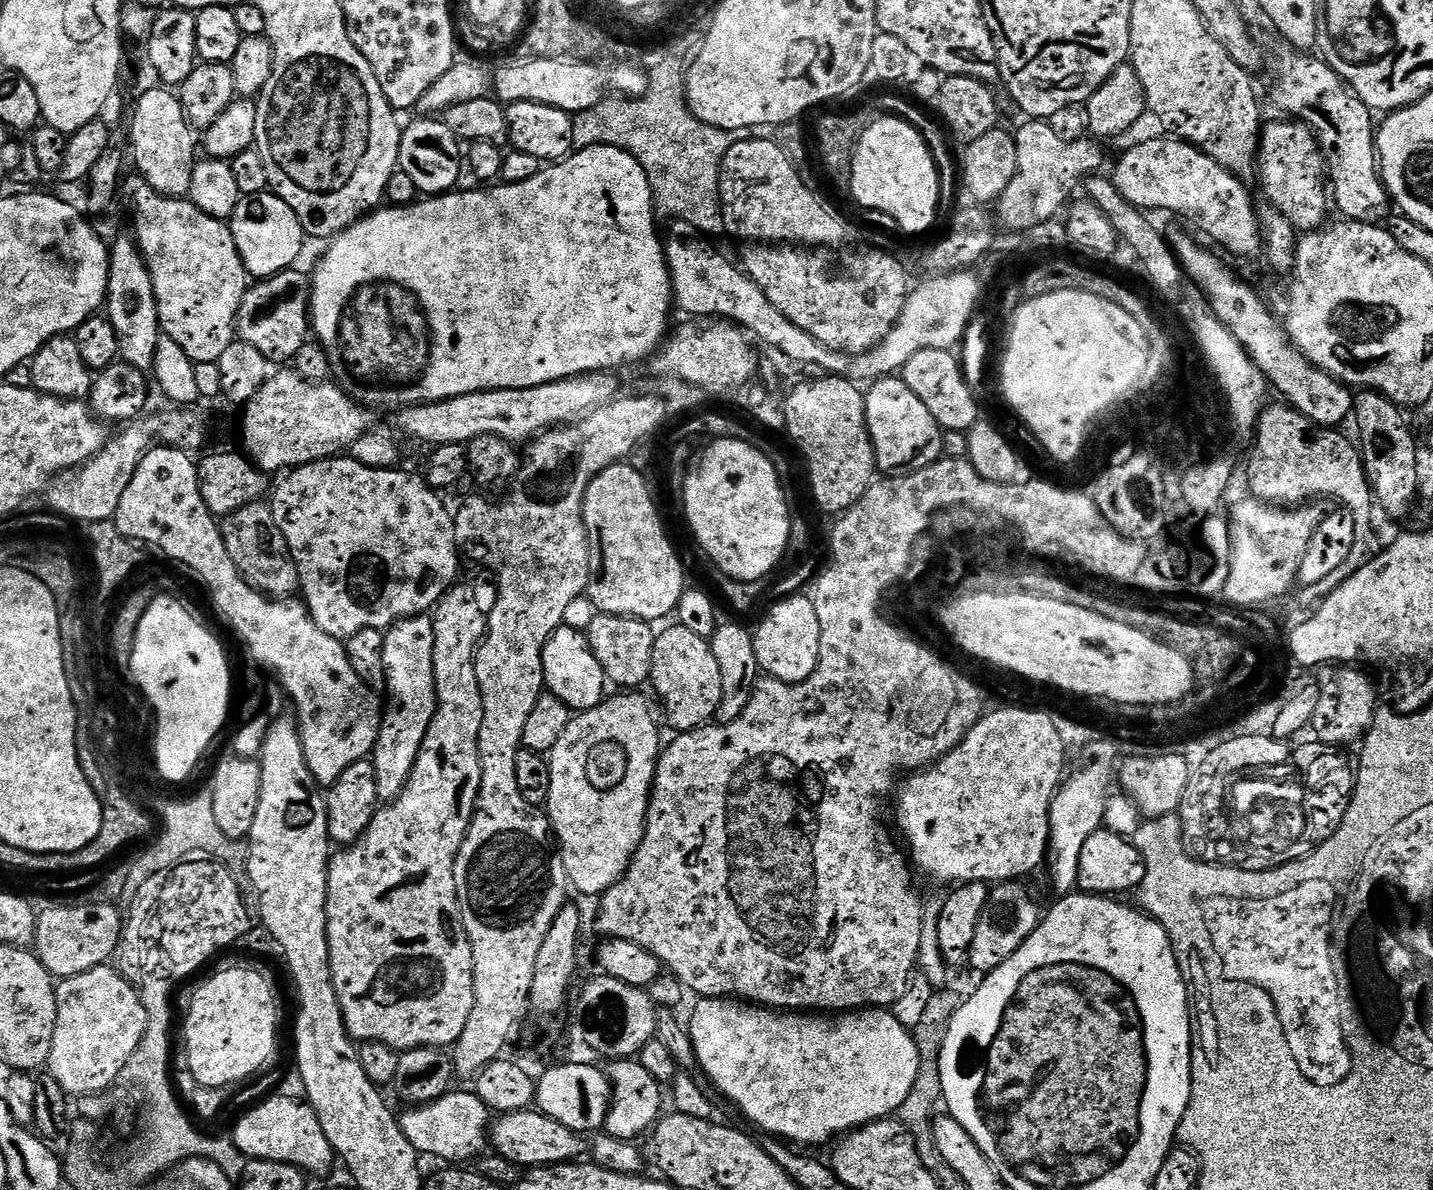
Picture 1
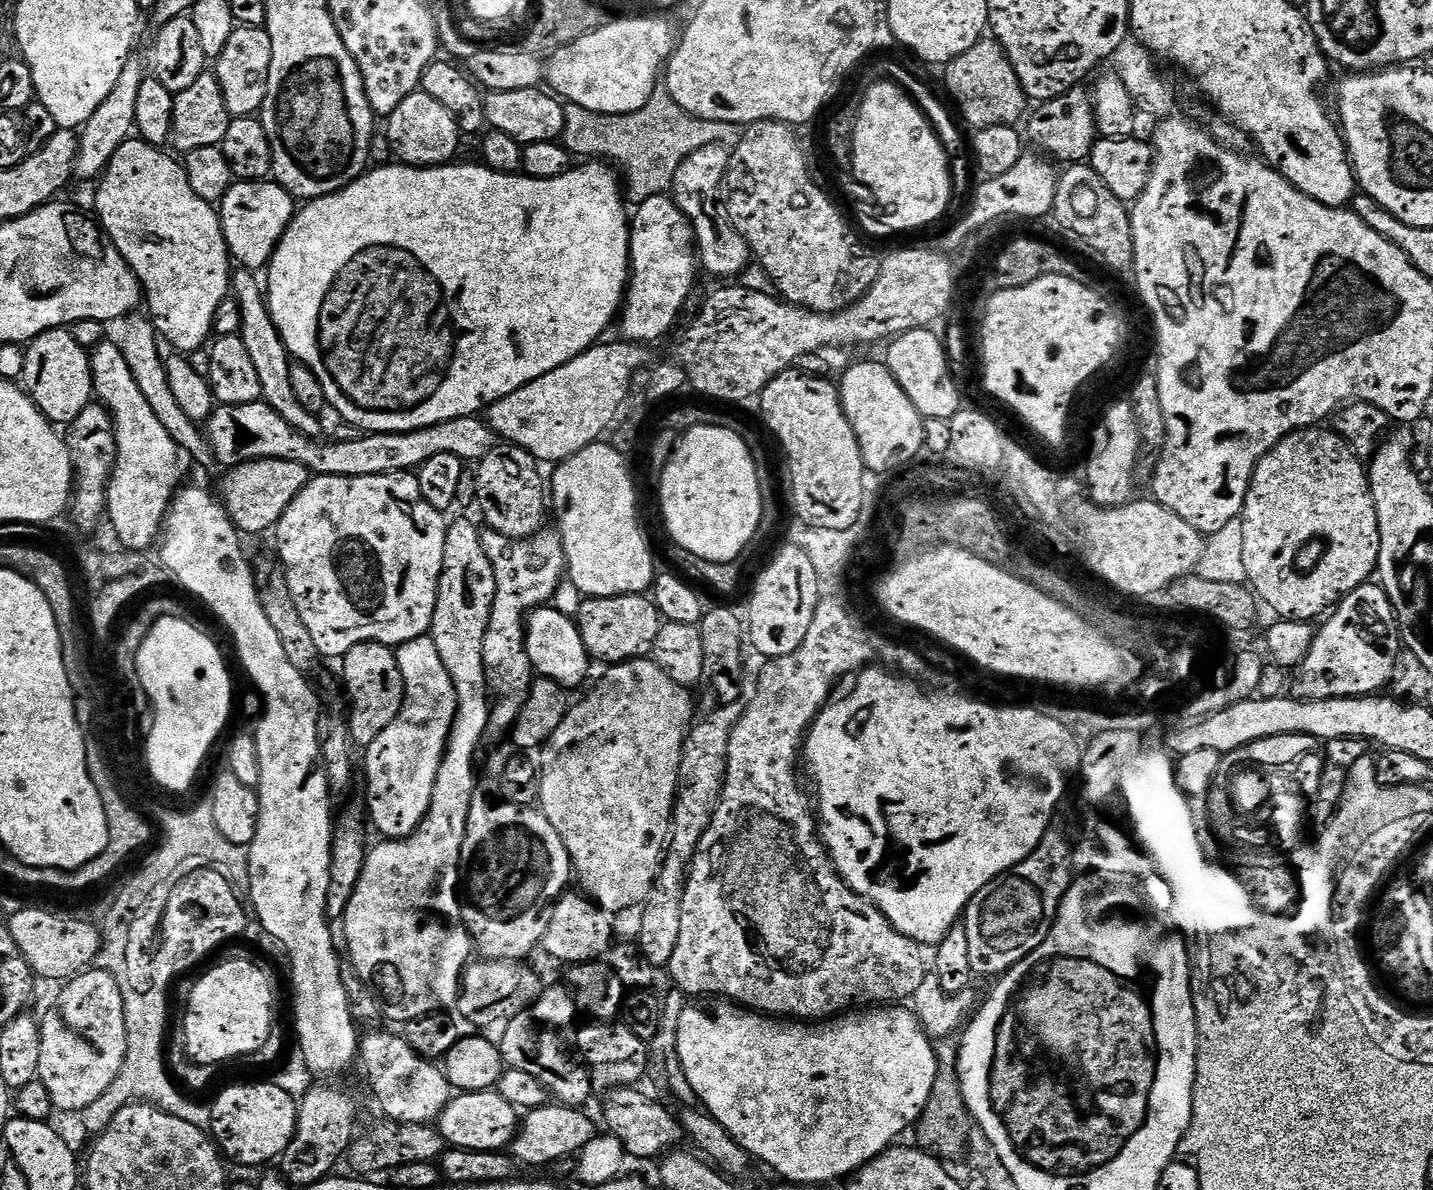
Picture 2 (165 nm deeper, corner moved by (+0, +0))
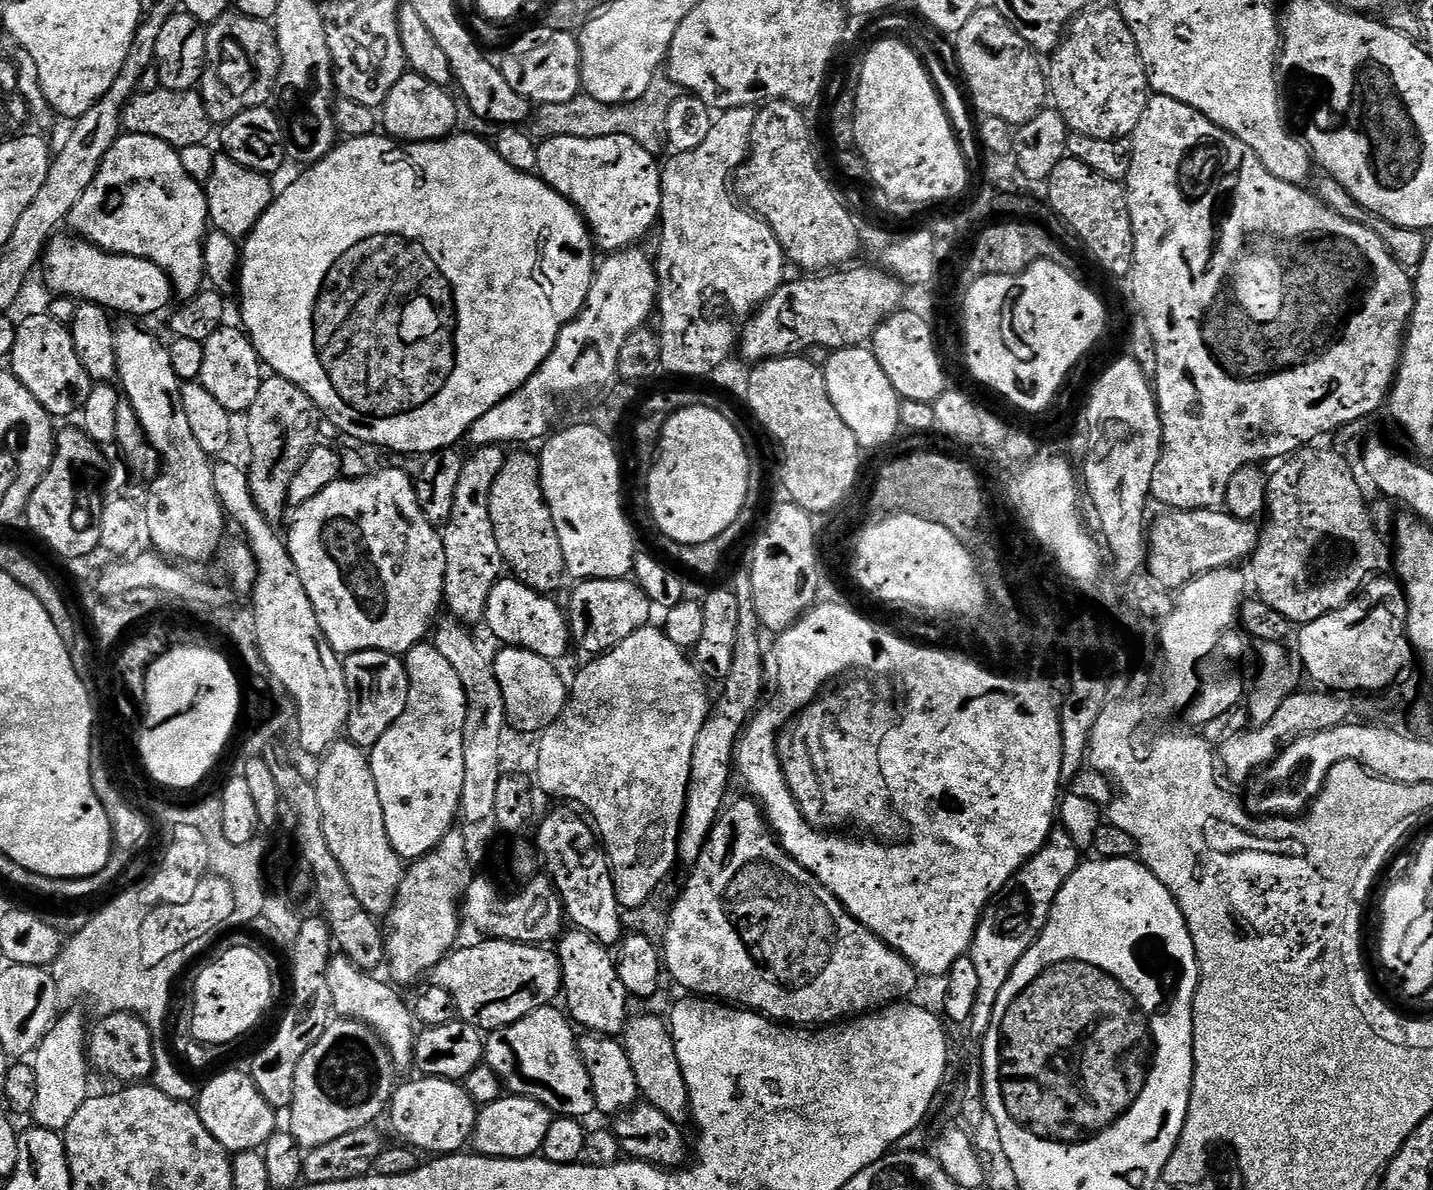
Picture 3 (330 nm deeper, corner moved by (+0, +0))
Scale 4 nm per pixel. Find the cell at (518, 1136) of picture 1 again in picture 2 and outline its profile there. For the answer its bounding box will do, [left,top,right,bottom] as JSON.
[438,1090,521,1152]

